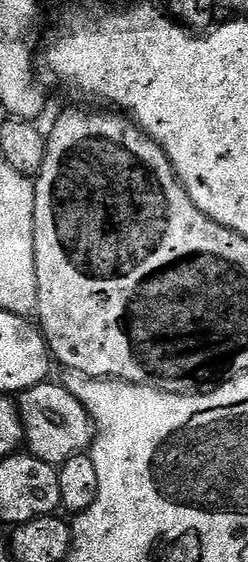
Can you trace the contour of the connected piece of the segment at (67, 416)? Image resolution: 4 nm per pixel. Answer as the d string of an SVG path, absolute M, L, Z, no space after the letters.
M45 382L35 384L19 393L20 417L24 423L24 438L27 451L42 458L42 462L65 464L70 458L87 453L94 439L92 418L78 398L67 387Z

